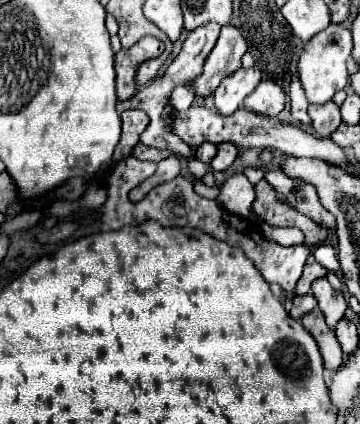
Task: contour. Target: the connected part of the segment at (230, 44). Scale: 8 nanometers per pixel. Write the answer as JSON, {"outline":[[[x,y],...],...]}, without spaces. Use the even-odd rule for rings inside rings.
{"outline":[[[230,24],[222,26],[220,38],[212,54],[206,58],[202,76],[192,80],[192,84],[196,86],[196,96],[212,94],[226,76],[230,76],[240,68],[244,52],[246,52],[246,40],[242,38],[240,30]]]}

